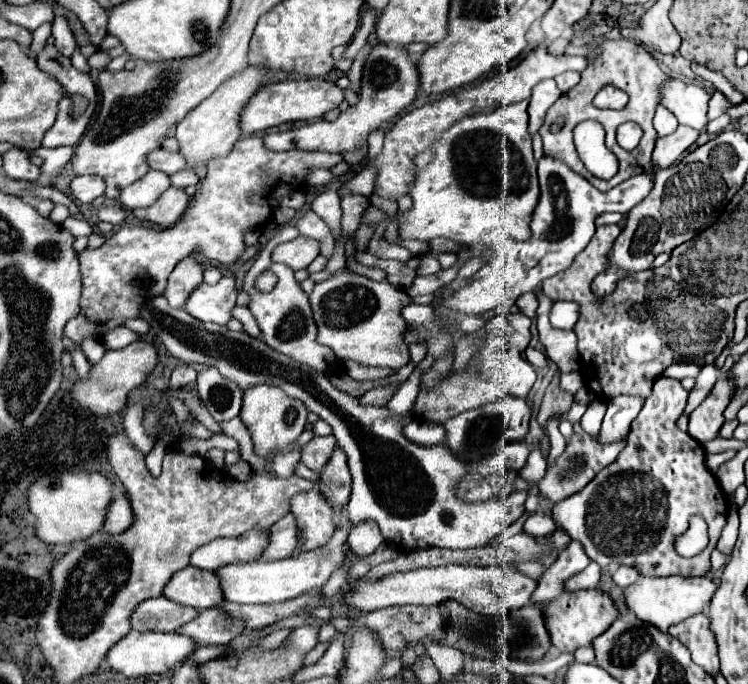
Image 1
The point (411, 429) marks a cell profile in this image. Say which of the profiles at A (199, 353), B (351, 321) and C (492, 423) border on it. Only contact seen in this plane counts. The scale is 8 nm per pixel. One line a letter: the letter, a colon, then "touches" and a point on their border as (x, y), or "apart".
A: touches (418, 444)
B: apart
C: touches (445, 434)

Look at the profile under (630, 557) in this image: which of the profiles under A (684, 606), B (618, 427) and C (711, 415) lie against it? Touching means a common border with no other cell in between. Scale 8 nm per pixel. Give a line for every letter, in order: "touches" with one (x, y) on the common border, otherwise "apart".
A: touches (675, 575)
B: touches (633, 420)
C: touches (693, 438)

